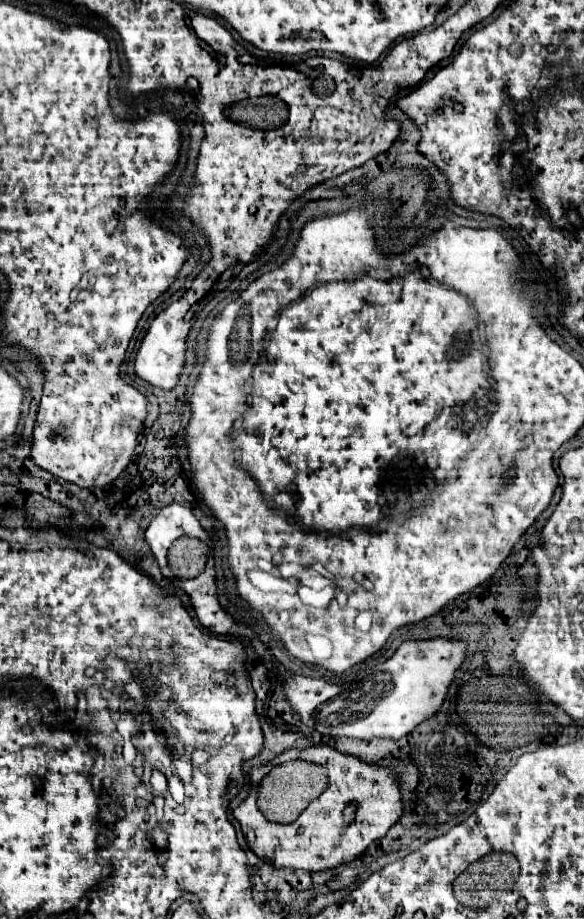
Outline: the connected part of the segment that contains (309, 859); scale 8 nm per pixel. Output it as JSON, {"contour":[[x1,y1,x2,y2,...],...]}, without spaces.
{"contour":[[310,746,304,750,288,750,280,754,274,762,264,764,268,768,280,764,280,760,308,760,314,764,324,764,328,768,330,786,322,792,310,806,298,816,298,820,290,824,276,824,264,818,264,814,256,806,256,796,248,796,234,810,234,818,240,822,242,830,254,832,254,842,250,850,264,860,270,860,276,868,294,868,294,870,328,870,340,864,352,862,364,854,364,850,386,836,386,832,400,820,404,812,402,796,400,796,400,776,390,772,390,768,382,768,376,764,368,764,358,760,356,756,348,756,338,752,332,746]]}

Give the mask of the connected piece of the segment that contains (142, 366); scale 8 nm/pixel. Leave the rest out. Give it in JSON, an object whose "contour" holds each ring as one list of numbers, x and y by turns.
{"contour":[[182,298,182,300,174,302,172,306,168,306,160,316,154,318,148,334,142,340,140,352,136,356,136,374,142,380,146,380,158,388,164,388,164,390,170,390,178,384,178,378,180,378,184,362,186,362,186,340,188,340,188,332,192,326,190,322,184,320,188,308,190,308,188,300]]}

